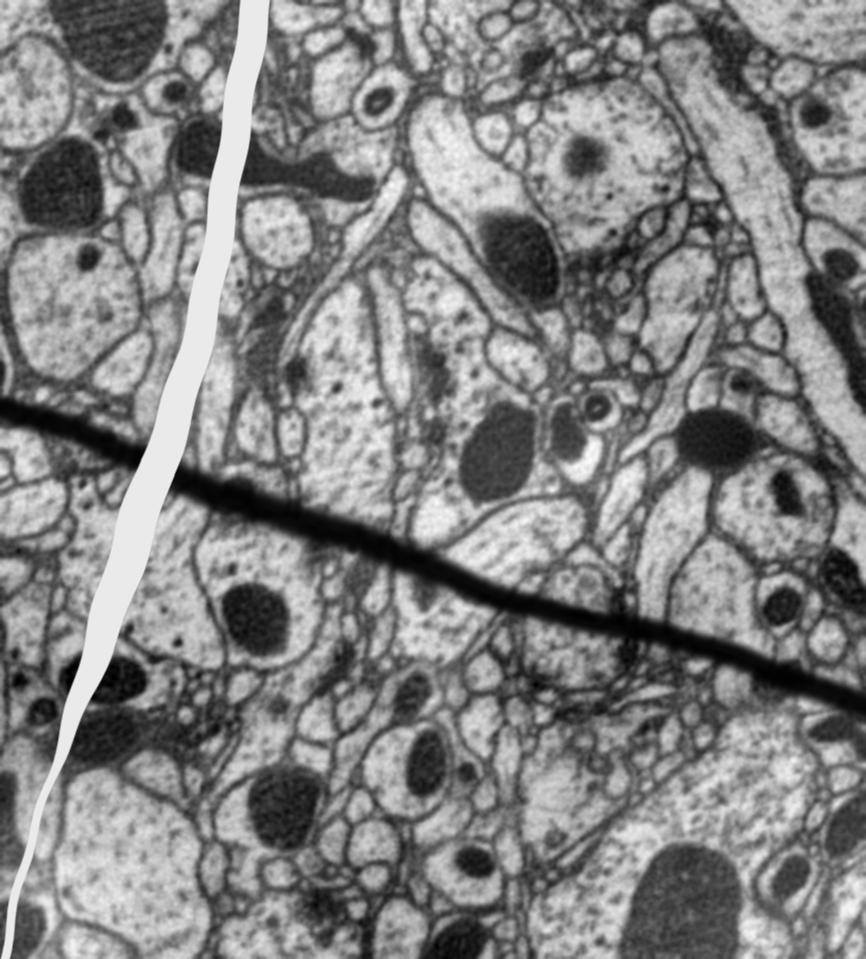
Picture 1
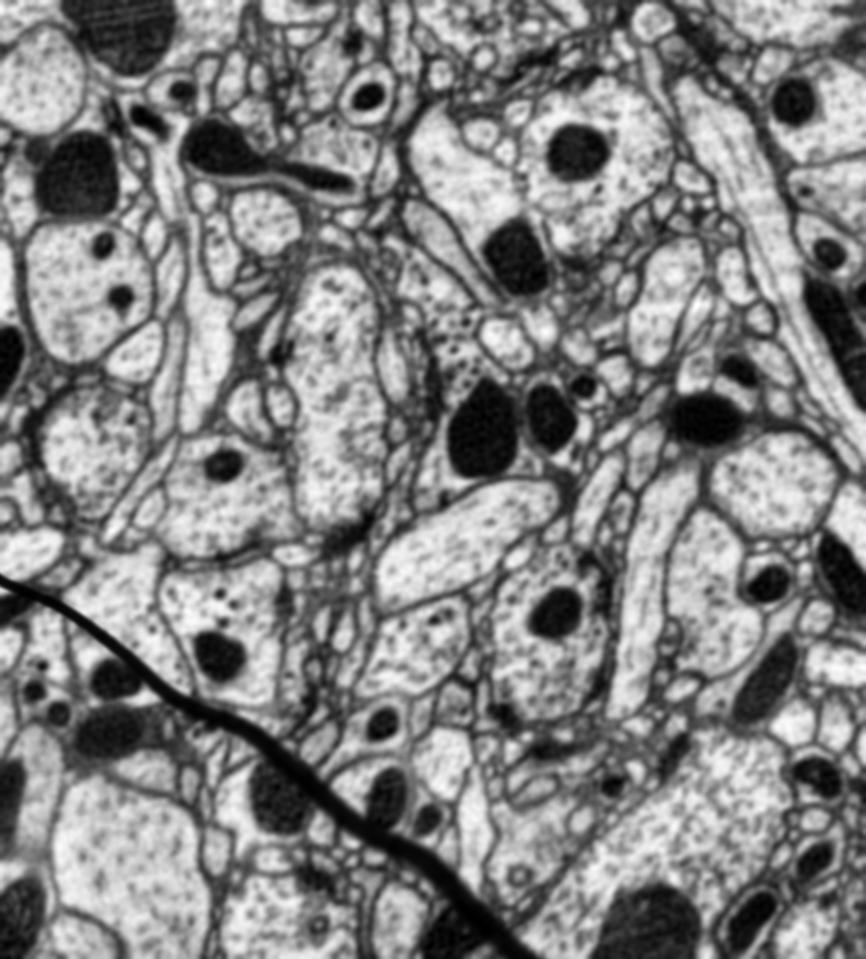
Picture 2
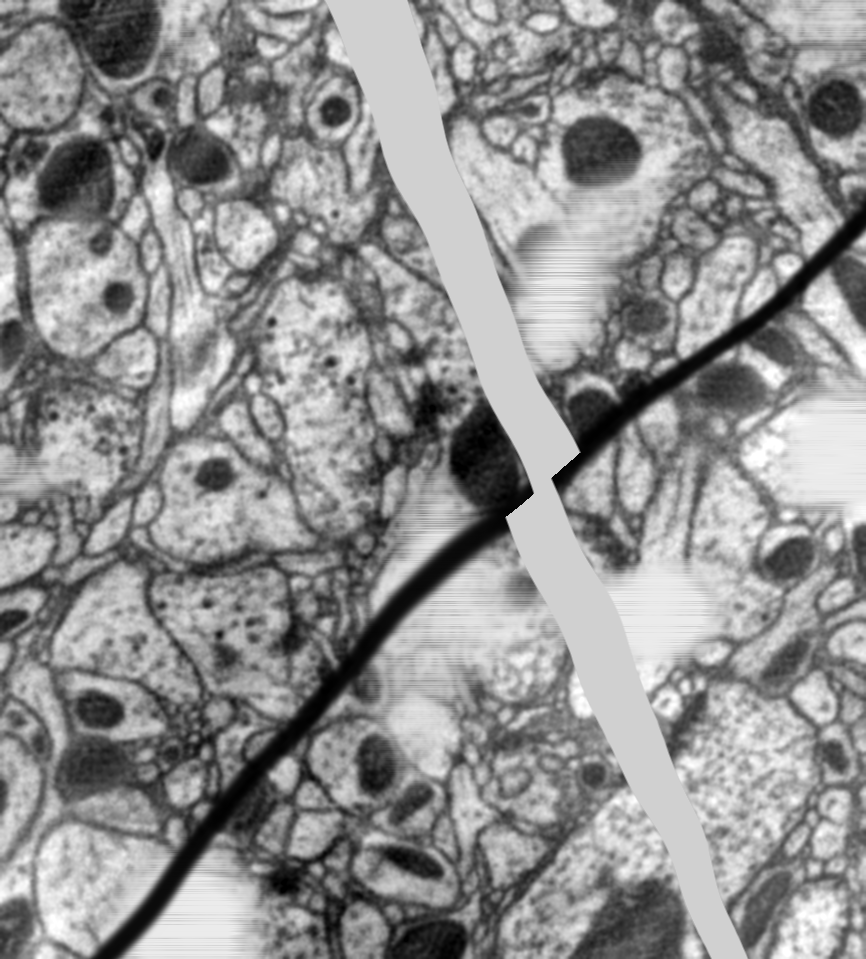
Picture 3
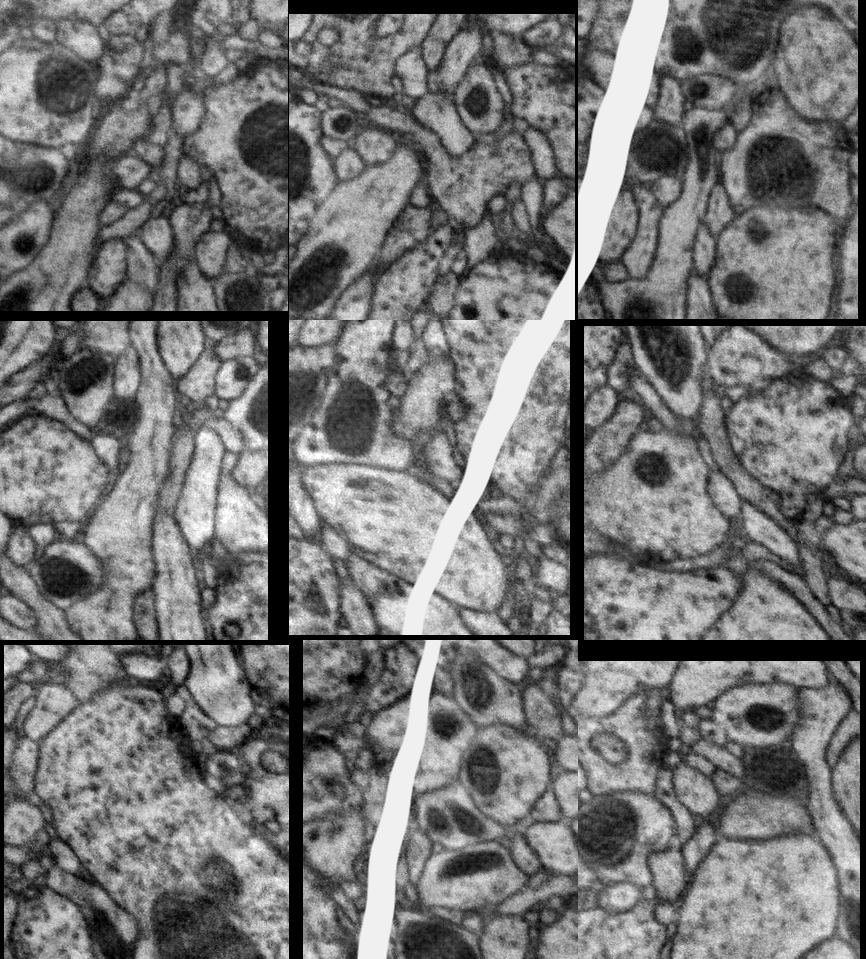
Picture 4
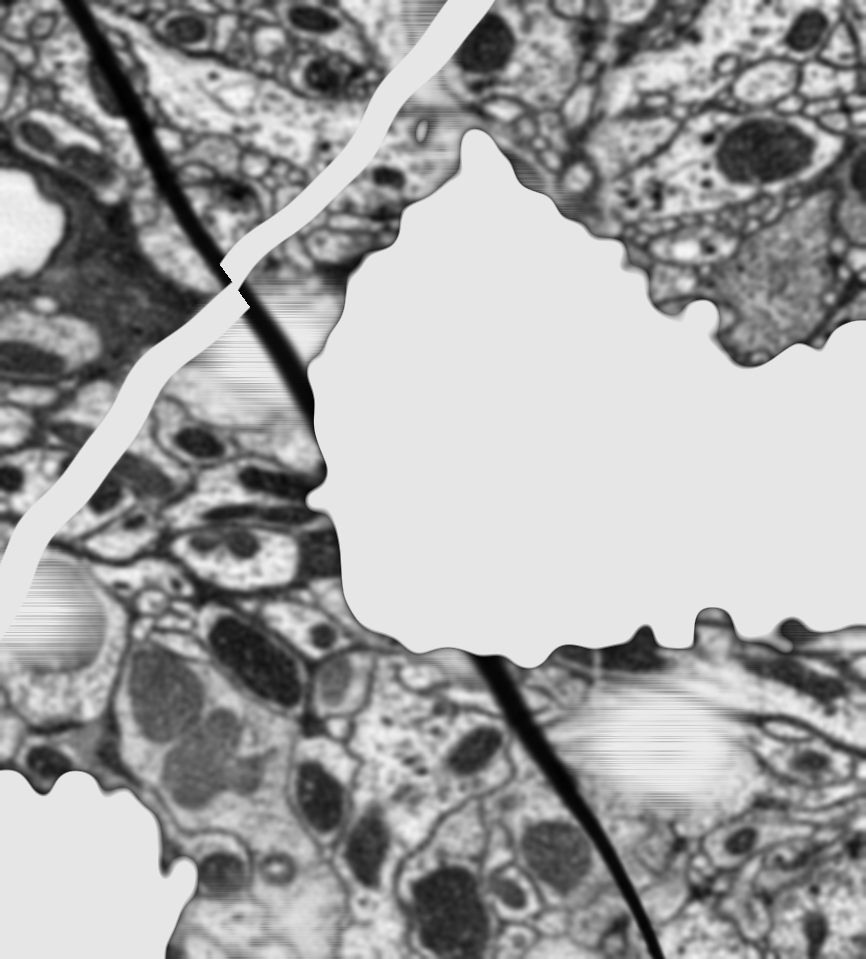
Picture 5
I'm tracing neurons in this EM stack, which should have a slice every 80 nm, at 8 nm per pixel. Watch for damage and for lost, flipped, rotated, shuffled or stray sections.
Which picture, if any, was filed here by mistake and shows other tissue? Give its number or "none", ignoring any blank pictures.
5

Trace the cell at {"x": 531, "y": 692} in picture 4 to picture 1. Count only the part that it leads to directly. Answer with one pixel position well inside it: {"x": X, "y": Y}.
{"x": 355, "y": 706}

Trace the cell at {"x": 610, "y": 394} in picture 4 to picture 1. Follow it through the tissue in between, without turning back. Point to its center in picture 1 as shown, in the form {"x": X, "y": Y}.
{"x": 291, "y": 428}

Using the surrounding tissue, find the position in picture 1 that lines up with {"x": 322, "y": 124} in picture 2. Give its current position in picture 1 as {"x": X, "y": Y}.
{"x": 335, "y": 127}

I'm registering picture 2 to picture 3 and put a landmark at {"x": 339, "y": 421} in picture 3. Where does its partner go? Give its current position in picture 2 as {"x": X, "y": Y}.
{"x": 350, "y": 405}

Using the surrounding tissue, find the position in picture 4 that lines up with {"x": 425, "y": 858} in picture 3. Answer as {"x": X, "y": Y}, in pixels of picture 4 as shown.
{"x": 443, "y": 863}

